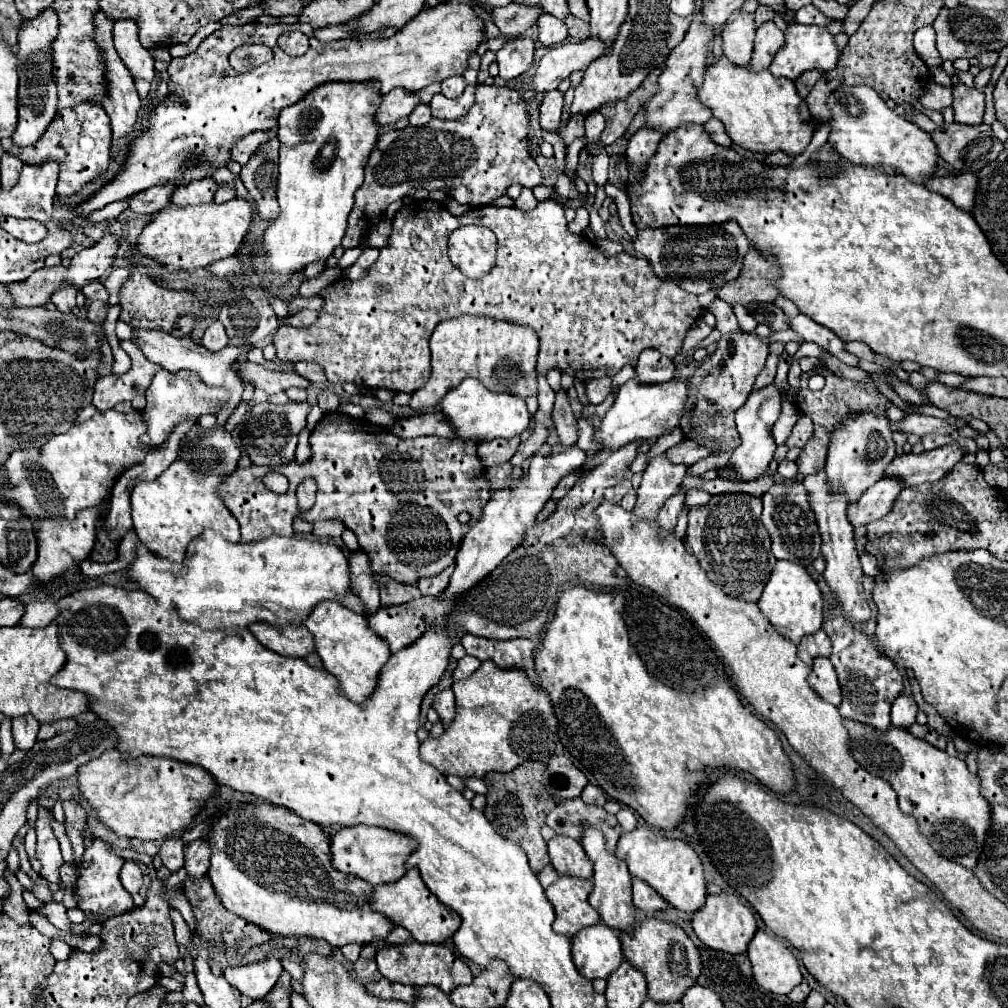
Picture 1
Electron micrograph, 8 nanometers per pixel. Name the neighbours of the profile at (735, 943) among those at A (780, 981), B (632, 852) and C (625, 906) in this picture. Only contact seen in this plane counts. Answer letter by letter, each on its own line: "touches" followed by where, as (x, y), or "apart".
A: touches (751, 940)
B: touches (701, 906)
C: apart

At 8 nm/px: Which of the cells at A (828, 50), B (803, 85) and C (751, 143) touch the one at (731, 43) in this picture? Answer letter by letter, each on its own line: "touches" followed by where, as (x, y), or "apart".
A: apart
B: apart
C: touches (733, 62)

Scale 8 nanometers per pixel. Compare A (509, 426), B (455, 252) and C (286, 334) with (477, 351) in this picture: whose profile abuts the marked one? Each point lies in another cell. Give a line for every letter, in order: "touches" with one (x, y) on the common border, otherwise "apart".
A: touches (483, 385)
B: apart
C: touches (479, 315)

